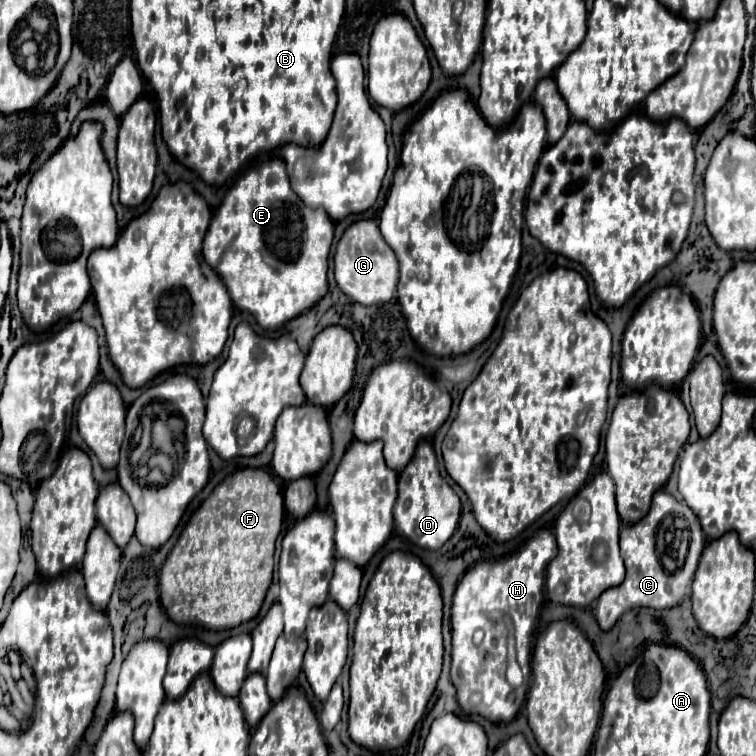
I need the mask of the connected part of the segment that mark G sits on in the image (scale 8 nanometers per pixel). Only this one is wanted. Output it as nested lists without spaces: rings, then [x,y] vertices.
[[[357,220],[341,236],[335,250],[335,280],[343,294],[359,304],[381,304],[395,296],[397,288],[397,258],[385,244],[375,220]]]

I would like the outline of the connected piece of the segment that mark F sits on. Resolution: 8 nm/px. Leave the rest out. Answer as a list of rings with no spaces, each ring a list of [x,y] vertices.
[[[241,468],[215,486],[209,498],[191,514],[161,568],[161,604],[169,618],[177,624],[203,624],[207,628],[223,630],[257,616],[273,578],[275,540],[281,532],[283,512],[285,508],[279,486],[263,468]]]

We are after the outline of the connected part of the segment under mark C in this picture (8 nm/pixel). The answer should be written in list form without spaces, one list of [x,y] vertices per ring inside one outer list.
[[[657,490],[653,494],[653,504],[651,504],[649,514],[645,518],[641,518],[639,522],[625,524],[621,528],[619,544],[621,544],[621,556],[625,560],[627,576],[619,586],[607,588],[597,598],[595,618],[601,626],[601,630],[611,630],[615,626],[615,622],[621,618],[621,614],[625,614],[627,610],[631,610],[635,606],[649,606],[655,610],[663,610],[663,608],[671,608],[677,602],[681,602],[693,582],[693,574],[697,570],[697,560],[705,548],[705,536],[703,536],[699,518],[685,502],[675,500],[665,490]]]

